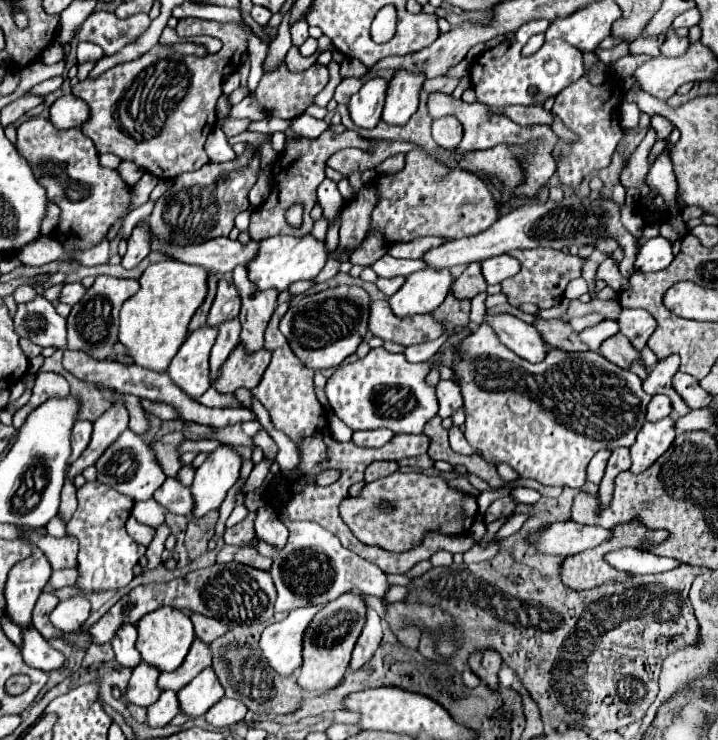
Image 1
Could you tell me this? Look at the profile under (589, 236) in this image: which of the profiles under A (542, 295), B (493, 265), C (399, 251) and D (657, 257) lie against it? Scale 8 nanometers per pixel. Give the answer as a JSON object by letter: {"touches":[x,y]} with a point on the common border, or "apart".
{"A":{"touches":[536,247]},"B":{"touches":[492,256]},"C":{"touches":[431,248]},"D":{"touches":[634,260]}}

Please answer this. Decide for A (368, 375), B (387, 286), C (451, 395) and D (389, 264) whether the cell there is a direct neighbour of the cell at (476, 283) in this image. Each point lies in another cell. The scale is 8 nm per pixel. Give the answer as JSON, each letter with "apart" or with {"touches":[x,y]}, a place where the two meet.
{"A":"apart","B":"apart","C":"apart","D":"apart"}

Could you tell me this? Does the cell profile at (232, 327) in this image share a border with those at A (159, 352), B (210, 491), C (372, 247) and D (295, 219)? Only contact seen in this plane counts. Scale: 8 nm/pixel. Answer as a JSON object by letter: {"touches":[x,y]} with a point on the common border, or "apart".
{"A":"apart","B":"apart","C":"apart","D":"apart"}

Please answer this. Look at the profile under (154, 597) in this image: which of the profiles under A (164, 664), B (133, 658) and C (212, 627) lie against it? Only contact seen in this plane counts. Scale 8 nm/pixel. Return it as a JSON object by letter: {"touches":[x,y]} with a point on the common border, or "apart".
{"A":{"touches":[158,608]},"B":{"touches":[119,629]},"C":{"touches":[211,618]}}

